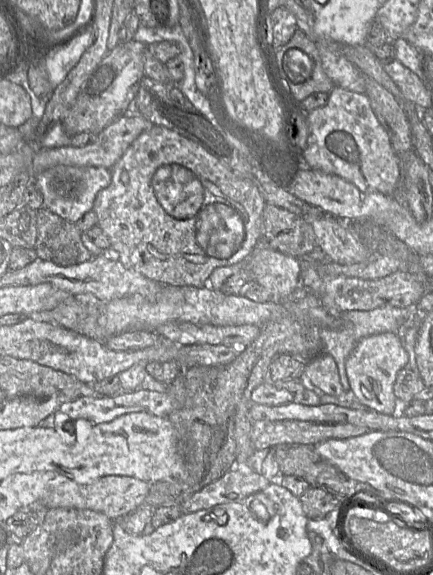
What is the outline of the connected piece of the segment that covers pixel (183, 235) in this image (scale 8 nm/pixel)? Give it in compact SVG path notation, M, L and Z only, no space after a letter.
M152 125L142 132L111 168L111 174L110 184L98 192L92 208L98 219L97 226L102 229L110 241L110 251L103 253L115 255L124 267L151 280L179 287L206 286L211 273L216 268L239 263L250 256L263 235L263 211L267 203L258 187L252 181L234 173L199 144L164 126Z

